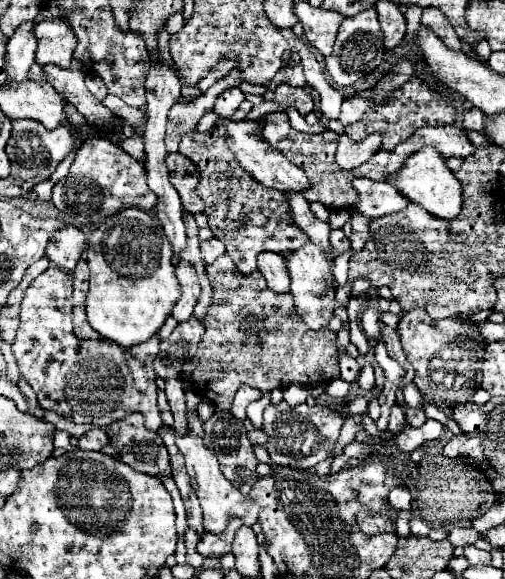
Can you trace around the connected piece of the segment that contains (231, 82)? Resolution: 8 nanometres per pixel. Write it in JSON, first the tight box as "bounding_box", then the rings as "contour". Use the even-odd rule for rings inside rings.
{"bounding_box":[165,69,245,151],"contour":[[[233,69],[223,79],[217,79],[205,93],[201,93],[191,103],[173,105],[171,113],[169,113],[169,121],[167,121],[167,133],[165,133],[167,151],[177,151],[181,137],[185,133],[193,131],[205,113],[213,111],[213,105],[215,105],[219,93],[223,93],[229,87],[239,87],[241,83],[245,83],[241,69]]]}

